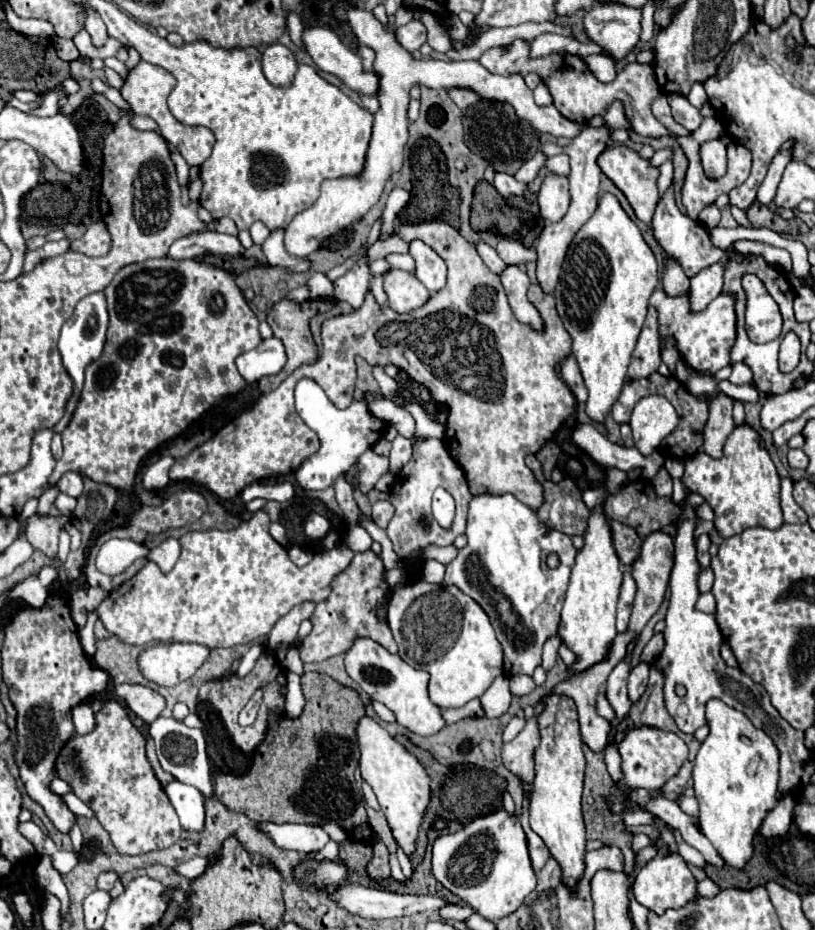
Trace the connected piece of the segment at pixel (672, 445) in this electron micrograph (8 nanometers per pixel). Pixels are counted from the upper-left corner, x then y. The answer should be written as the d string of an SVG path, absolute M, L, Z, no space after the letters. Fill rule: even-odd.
M651 374L649 378L643 378L643 380L637 380L637 382L627 382L619 400L613 404L613 410L611 410L611 416L615 418L617 424L627 424L629 422L629 416L633 412L633 406L645 398L645 396L651 396L651 394L659 394L659 396L665 396L673 406L677 414L679 414L679 426L671 433L671 436L668 436L664 439L662 443L663 447L663 456L667 458L677 458L677 460L689 460L693 458L701 446L703 446L703 426L707 422L707 404L697 400L695 396L691 396L685 386L673 378L673 376L661 376L661 374Z

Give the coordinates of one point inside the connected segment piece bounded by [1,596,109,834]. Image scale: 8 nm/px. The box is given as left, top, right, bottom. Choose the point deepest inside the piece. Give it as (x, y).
(47, 672)

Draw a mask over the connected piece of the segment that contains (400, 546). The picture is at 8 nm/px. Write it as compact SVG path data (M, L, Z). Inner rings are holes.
M429 438L429 440L415 440L413 444L413 456L411 460L401 468L401 474L397 474L397 484L391 488L391 504L395 506L395 516L387 526L387 536L393 542L393 550L399 554L401 560L407 560L409 566L409 580L415 580L421 568L421 556L419 550L427 548L429 544L435 546L449 546L453 540L465 532L467 524L467 508L471 502L469 488L465 484L463 472L457 466L457 462L449 456L445 444L441 440ZM435 488L445 488L447 492L453 494L455 504L457 504L457 516L453 522L453 528L443 530L437 526L435 518L431 516L431 492Z

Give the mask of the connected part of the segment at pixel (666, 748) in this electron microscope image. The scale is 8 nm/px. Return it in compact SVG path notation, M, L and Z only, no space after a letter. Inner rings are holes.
M639 726L639 728L631 728L625 732L625 738L619 742L619 754L621 754L623 778L615 784L617 794L609 796L613 814L623 814L623 812L633 810L633 804L627 796L627 790L631 788L645 788L655 798L663 796L661 790L665 782L671 780L679 772L681 764L687 760L687 744L673 732L663 732L653 726Z

